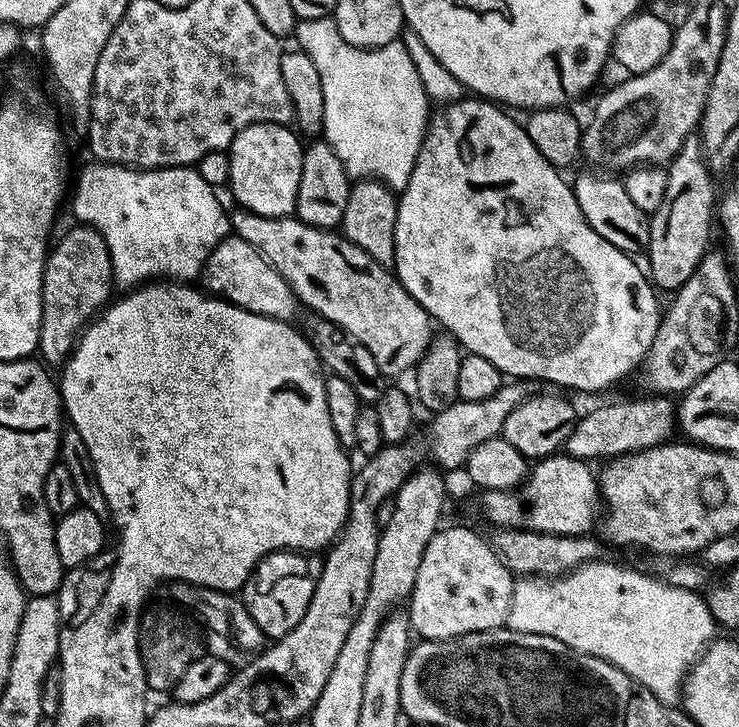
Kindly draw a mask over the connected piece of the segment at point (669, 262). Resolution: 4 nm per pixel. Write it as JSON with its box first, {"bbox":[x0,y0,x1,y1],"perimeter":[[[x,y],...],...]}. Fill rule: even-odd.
{"bbox":[646,138,717,294],"perimeter":[[[689,138],[675,160],[667,165],[666,171],[666,198],[659,210],[651,213],[648,225],[650,238],[646,249],[646,268],[650,273],[651,283],[657,289],[665,288],[668,294],[672,294],[694,275],[702,258],[710,250],[708,239],[712,236],[712,216],[714,220],[714,205],[717,200],[712,190],[714,178],[699,139]]]}

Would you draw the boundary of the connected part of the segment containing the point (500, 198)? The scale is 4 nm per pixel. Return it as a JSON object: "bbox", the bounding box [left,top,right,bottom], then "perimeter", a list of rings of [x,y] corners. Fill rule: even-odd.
{"bbox":[394,98,662,392],"perimeter":[[[468,98],[472,100],[453,99],[451,102],[445,103],[441,112],[433,111],[431,113],[427,129],[424,134],[424,141],[420,147],[420,153],[416,159],[414,170],[410,174],[410,182],[404,187],[404,191],[399,193],[398,203],[396,205],[396,229],[394,230],[394,246],[396,247],[396,262],[394,265],[394,275],[402,282],[402,286],[407,290],[413,298],[420,303],[429,316],[437,325],[440,324],[447,335],[454,337],[457,345],[465,353],[473,352],[482,358],[486,358],[486,362],[494,362],[494,366],[498,366],[498,370],[508,378],[528,378],[524,376],[533,376],[536,380],[550,380],[554,384],[561,384],[564,388],[577,388],[580,392],[596,392],[599,388],[608,388],[611,384],[616,384],[620,380],[620,376],[624,376],[632,367],[643,365],[644,355],[648,352],[648,347],[654,342],[654,334],[660,325],[662,315],[661,305],[656,305],[657,289],[650,283],[649,277],[646,275],[645,269],[635,264],[633,257],[629,253],[618,250],[618,246],[610,246],[610,242],[606,242],[606,238],[602,238],[602,234],[598,234],[598,230],[594,230],[590,226],[590,222],[586,222],[586,218],[582,214],[582,210],[576,201],[576,193],[573,185],[563,180],[561,169],[556,168],[550,162],[546,162],[546,158],[542,158],[542,154],[538,154],[538,146],[534,146],[534,142],[530,142],[528,137],[528,129],[523,123],[520,124],[516,120],[511,120],[507,116],[509,113],[503,107],[497,106],[493,101],[483,98]]]}

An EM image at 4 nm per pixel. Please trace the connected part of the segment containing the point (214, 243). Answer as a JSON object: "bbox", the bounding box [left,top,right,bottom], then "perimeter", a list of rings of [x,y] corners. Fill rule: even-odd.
{"bbox":[72,162,230,286],"perimeter":[[[92,162],[92,165],[89,168],[84,168],[80,172],[80,181],[76,184],[76,197],[72,200],[72,212],[77,216],[77,221],[83,222],[85,225],[97,228],[99,232],[104,236],[104,241],[106,242],[106,246],[108,247],[108,253],[110,254],[110,258],[112,259],[112,274],[117,285],[120,284],[136,284],[132,286],[140,286],[145,282],[151,281],[148,280],[151,276],[160,276],[156,278],[167,278],[172,282],[192,282],[192,279],[199,277],[201,275],[202,269],[206,261],[208,261],[208,255],[220,245],[220,241],[224,239],[225,236],[229,235],[230,232],[230,216],[226,211],[224,213],[224,204],[219,200],[217,189],[213,188],[210,182],[206,182],[206,178],[202,178],[202,174],[195,167],[192,166],[181,166],[179,168],[133,168],[127,164],[110,164],[107,162]]]}

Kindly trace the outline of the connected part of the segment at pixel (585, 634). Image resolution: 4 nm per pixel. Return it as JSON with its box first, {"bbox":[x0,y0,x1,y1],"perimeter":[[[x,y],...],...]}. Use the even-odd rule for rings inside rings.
{"bbox":[507,562,718,701],"perimeter":[[[589,562],[570,572],[551,576],[520,576],[512,585],[507,627],[516,632],[554,634],[574,650],[609,660],[646,686],[658,699],[675,701],[675,696],[677,699],[681,695],[688,669],[700,659],[701,652],[717,635],[718,625],[708,609],[707,599],[691,588],[669,584],[667,579],[655,580],[620,564],[600,563]]]}

